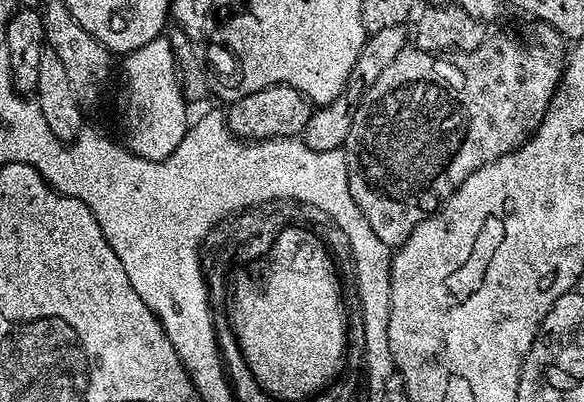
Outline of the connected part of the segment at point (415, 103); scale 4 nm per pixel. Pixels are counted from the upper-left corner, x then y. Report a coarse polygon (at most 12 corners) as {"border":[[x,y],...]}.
{"border":[[567,41],[395,55],[343,152],[371,231],[419,222],[519,148]]}

